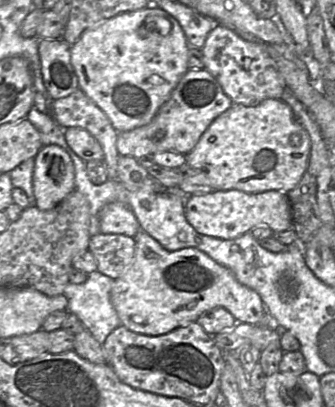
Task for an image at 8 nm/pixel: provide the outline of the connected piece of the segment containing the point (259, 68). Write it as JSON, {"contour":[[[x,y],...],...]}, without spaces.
{"contour":[[[217,24],[207,35],[201,48],[204,57],[204,69],[215,77],[233,104],[255,106],[266,99],[281,99],[284,90],[287,88],[286,83],[276,63],[265,50],[266,45],[269,44],[246,41],[222,24]]]}

